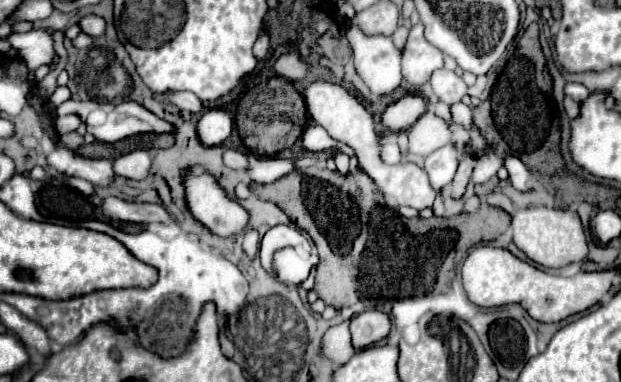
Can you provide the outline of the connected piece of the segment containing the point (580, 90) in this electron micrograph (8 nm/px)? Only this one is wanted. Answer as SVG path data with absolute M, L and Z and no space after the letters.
M576 82L567 83L565 85L564 92L568 96L572 96L573 100L577 103L581 103L589 95L588 89L582 84Z

